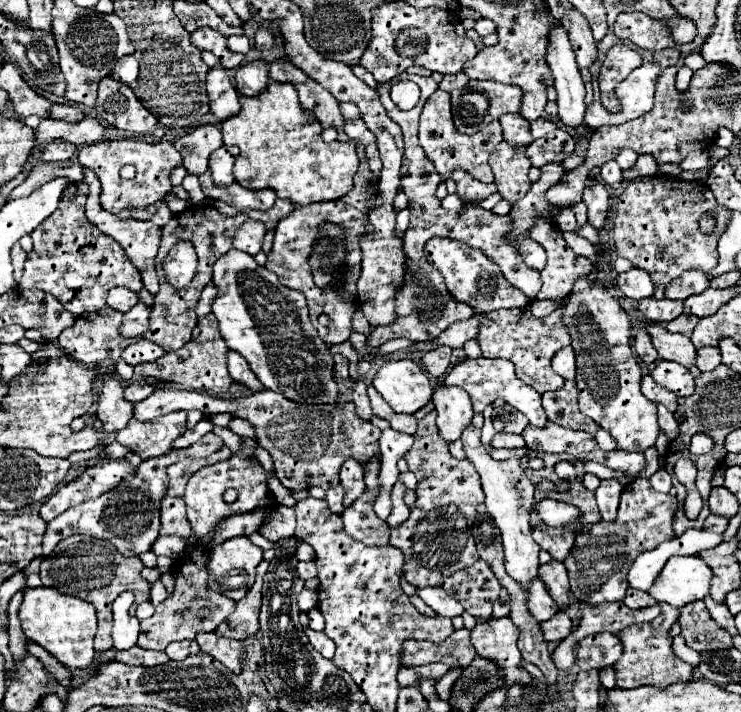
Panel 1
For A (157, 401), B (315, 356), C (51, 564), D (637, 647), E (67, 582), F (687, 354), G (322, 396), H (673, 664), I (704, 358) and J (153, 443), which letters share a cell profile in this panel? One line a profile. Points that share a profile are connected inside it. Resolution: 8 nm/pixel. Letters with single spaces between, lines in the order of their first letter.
A
B G
C E
D H
F
I
J

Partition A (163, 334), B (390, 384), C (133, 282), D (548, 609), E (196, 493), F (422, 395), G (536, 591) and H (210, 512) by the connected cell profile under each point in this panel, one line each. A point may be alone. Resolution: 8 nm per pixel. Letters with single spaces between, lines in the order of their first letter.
A
B F
C
D G
E H

